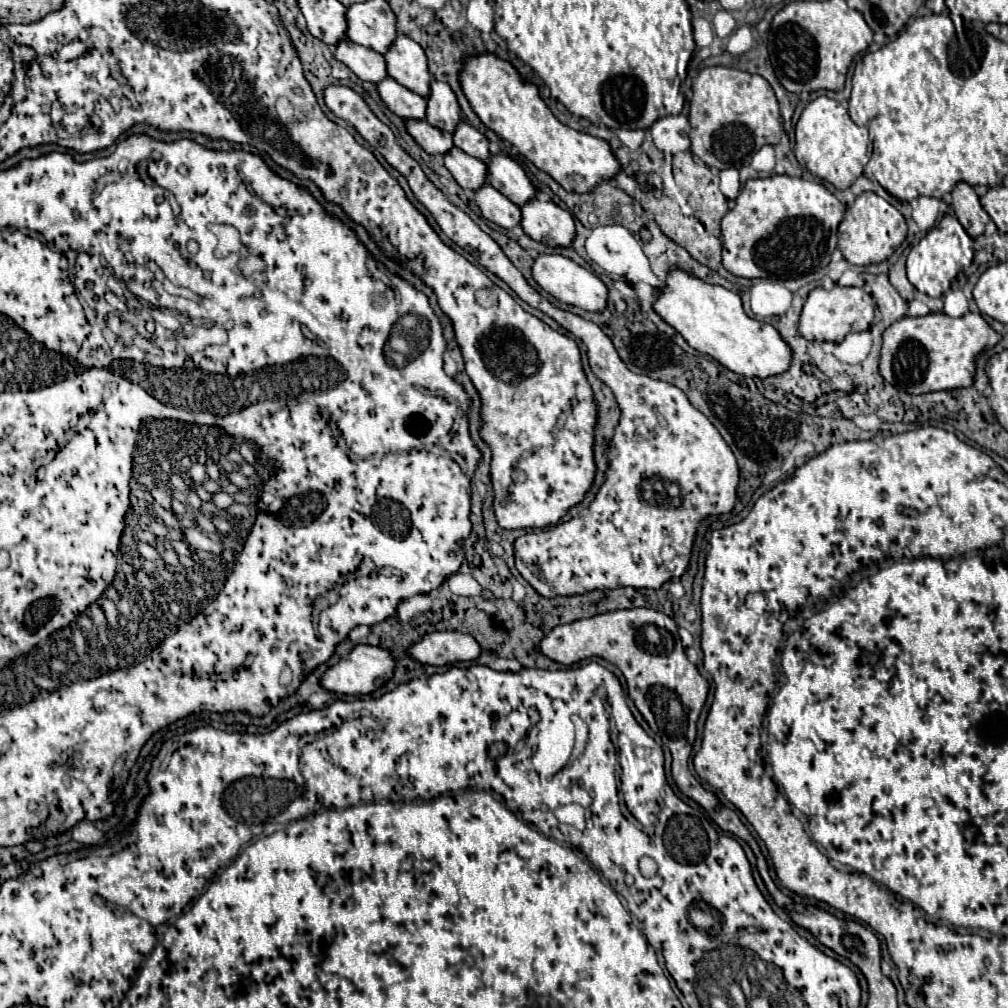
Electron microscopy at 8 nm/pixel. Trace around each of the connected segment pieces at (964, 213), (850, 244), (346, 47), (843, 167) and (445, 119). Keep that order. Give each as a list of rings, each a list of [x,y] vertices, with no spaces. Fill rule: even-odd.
[[[959,182],[953,192],[953,210],[957,220],[963,224],[963,228],[967,228],[967,232],[971,232],[971,236],[981,236],[985,232],[985,224],[989,222],[987,212],[983,210],[979,196],[973,192],[973,188],[965,182]]]
[[[863,192],[857,196],[857,200],[851,204],[851,212],[847,212],[843,222],[839,224],[837,246],[849,264],[867,266],[887,260],[901,246],[905,236],[907,236],[907,224],[903,214],[875,192]]]
[[[343,40],[343,44],[337,44],[335,58],[341,60],[345,66],[349,66],[361,80],[379,84],[381,80],[387,78],[385,58],[375,50],[363,48],[361,44],[355,44],[351,40]]]
[[[819,96],[813,102],[809,102],[795,126],[795,156],[799,160],[801,166],[805,166],[811,174],[819,176],[821,180],[833,184],[835,188],[849,188],[861,174],[863,174],[863,166],[869,162],[869,134],[863,126],[857,126],[849,114],[847,108],[827,96]]]
[[[433,80],[431,96],[427,98],[427,122],[439,130],[453,134],[461,120],[463,114],[453,90],[447,84]]]

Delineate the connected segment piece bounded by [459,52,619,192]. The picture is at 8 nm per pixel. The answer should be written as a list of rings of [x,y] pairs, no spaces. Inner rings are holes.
[[[491,52],[463,56],[459,82],[471,108],[483,120],[483,124],[499,138],[509,140],[521,156],[529,158],[565,190],[589,192],[593,186],[597,186],[597,182],[613,178],[613,174],[619,170],[619,162],[615,160],[609,144],[601,138],[561,124],[539,96],[537,86],[525,80],[511,62],[501,60]]]

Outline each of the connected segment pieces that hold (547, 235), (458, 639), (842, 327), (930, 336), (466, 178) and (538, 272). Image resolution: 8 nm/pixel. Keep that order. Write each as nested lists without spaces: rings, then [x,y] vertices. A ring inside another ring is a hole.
[[[531,200],[521,208],[521,228],[549,248],[569,248],[577,236],[573,216],[555,202]]]
[[[433,632],[427,634],[419,644],[413,644],[409,654],[421,664],[445,666],[479,658],[481,646],[471,634],[465,632]]]
[[[835,284],[831,290],[815,288],[809,292],[809,298],[803,306],[803,314],[799,320],[799,332],[807,340],[823,340],[823,342],[843,342],[843,338],[851,332],[863,332],[871,326],[875,312],[875,300],[863,288],[845,288]]]
[[[941,312],[919,318],[903,318],[899,324],[891,324],[883,332],[879,374],[899,392],[907,394],[965,388],[973,384],[977,354],[985,346],[997,344],[999,340],[1001,334],[997,334],[981,318],[981,314],[973,312],[967,312],[959,318],[951,318]]]
[[[453,148],[451,152],[445,154],[445,166],[463,190],[475,192],[483,184],[487,184],[487,178],[489,178],[487,164],[473,158],[473,156],[467,156],[459,148]]]
[[[539,254],[533,264],[533,278],[545,292],[565,304],[573,304],[587,312],[603,312],[607,308],[607,286],[595,274],[561,254]]]

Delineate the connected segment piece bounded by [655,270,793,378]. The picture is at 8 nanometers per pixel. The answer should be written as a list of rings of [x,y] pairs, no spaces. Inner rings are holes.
[[[669,272],[665,288],[659,290],[655,312],[667,324],[671,324],[691,348],[701,354],[709,354],[735,374],[751,378],[769,378],[785,374],[791,368],[793,350],[781,338],[773,324],[749,318],[743,312],[741,298],[737,292],[725,290],[723,286],[707,284],[699,278],[693,278],[689,272]]]

